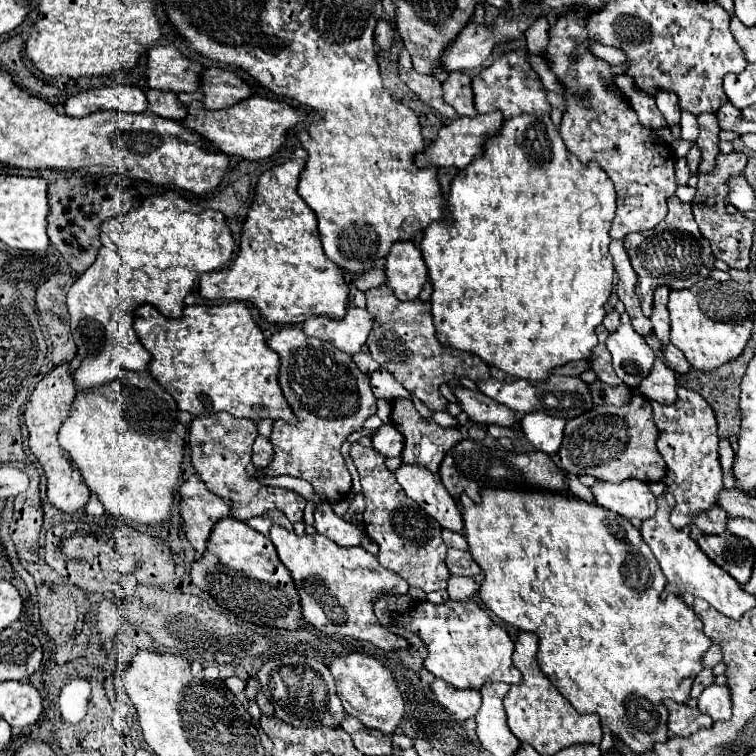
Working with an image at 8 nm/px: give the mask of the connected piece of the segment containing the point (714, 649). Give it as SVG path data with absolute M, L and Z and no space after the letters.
M712 645L704 654L702 658L702 665L704 667L708 667L708 669L712 669L714 665L718 665L722 661L722 651L718 649L717 645Z

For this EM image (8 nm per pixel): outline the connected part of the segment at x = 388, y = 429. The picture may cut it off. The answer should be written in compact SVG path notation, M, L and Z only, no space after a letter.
M380 425L372 435L372 447L384 457L400 457L402 435L392 425Z

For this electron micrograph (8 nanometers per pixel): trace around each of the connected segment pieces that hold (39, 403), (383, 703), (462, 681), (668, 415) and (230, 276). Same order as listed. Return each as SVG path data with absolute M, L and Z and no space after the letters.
M60 363L50 373L46 373L44 379L34 387L24 411L24 423L28 429L28 447L46 473L48 499L54 507L58 507L64 513L76 513L84 509L90 497L90 489L86 489L86 483L82 481L78 467L68 459L68 455L64 453L64 449L58 445L58 439L56 439L56 433L74 401L74 393L76 393L74 377L68 369L68 363Z
M352 653L346 657L336 657L328 663L328 669L336 681L336 693L342 701L346 713L358 717L364 727L376 729L384 735L392 733L404 717L404 701L402 693L392 677L392 673L374 657L364 653Z
M422 601L402 615L402 625L416 633L428 649L424 667L438 679L458 689L480 689L486 681L504 681L518 685L520 671L512 663L514 641L504 627L494 623L490 615L474 601L446 601L442 605Z
M678 387L676 401L672 405L652 403L652 417L660 431L656 447L662 453L668 471L674 473L674 483L668 491L674 495L676 505L670 513L670 523L678 529L690 525L690 517L702 509L710 509L716 503L718 493L722 491L722 467L718 459L718 435L716 435L716 417L712 407L696 391Z
M292 159L260 175L254 201L248 209L248 217L242 227L240 251L236 255L236 261L230 267L226 265L218 271L210 271L200 277L200 295L204 299L252 303L258 307L258 313L264 321L278 323L278 325L304 323L308 317L314 315L326 315L330 319L342 319L346 315L348 285L344 281L342 269L326 257L320 243L320 233L316 229L316 215L296 191L302 169L304 169L304 161Z

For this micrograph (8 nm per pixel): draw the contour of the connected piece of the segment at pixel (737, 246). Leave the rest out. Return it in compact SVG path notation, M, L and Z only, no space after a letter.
M732 151L730 155L722 155L718 153L716 157L716 167L710 173L704 173L698 169L698 185L696 185L696 195L692 199L692 213L694 219L700 227L702 237L706 237L710 241L712 253L716 259L722 259L728 267L732 269L742 269L746 271L750 265L750 247L752 247L752 235L754 235L754 223L740 215L728 215L726 213L726 199L728 195L728 179L730 173L742 173L746 167L746 155L740 151Z

